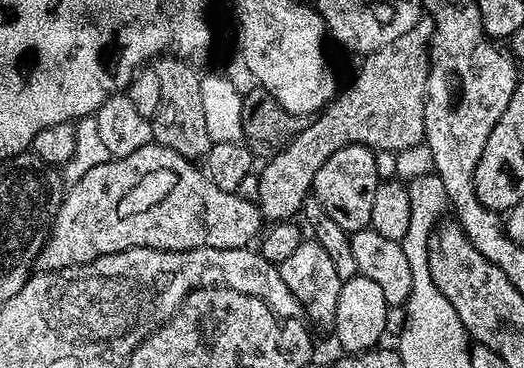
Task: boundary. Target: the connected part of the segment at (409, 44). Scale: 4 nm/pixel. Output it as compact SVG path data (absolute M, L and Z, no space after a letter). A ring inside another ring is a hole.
M423 17L407 33L402 33L391 41L391 45L383 45L383 49L368 52L349 88L342 90L333 102L316 117L310 118L302 126L301 132L283 148L278 155L268 156L264 160L265 168L256 176L257 195L255 202L265 221L289 221L293 214L300 212L305 200L310 198L315 173L331 153L339 153L347 145L363 145L370 151L398 152L403 149L422 146L425 137L425 90L429 76L429 43L433 40L433 21Z

